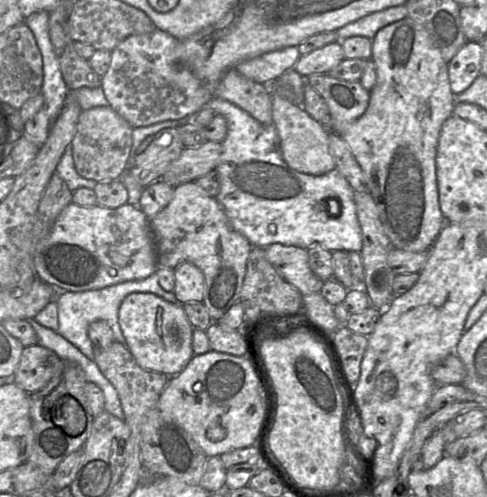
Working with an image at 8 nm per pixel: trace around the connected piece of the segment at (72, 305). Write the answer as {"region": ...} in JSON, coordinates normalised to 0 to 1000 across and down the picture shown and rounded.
{"region":[[[320,549],[294,563],[251,567],[201,584],[117,586],[109,604],[119,614],[121,670],[187,724],[193,724],[193,698],[181,676],[181,658],[193,646],[218,646],[232,666],[236,686],[259,694],[244,654],[242,624],[255,600],[275,588],[312,590],[345,608],[368,612],[357,588],[339,586],[329,575]]]}

